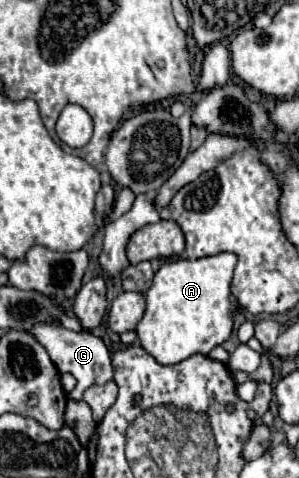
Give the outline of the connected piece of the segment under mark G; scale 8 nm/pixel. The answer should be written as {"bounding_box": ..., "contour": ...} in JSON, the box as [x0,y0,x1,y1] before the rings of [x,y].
{"bounding_box":[32,324,114,398],"contour":[[[36,324],[32,334],[48,350],[56,368],[60,372],[70,372],[78,380],[76,388],[70,394],[72,398],[80,398],[82,392],[92,384],[106,384],[108,380],[112,380],[114,368],[110,364],[108,348],[104,346],[100,336],[96,336],[92,332],[72,332],[72,330],[66,330],[62,326],[46,326],[46,324]]]}

